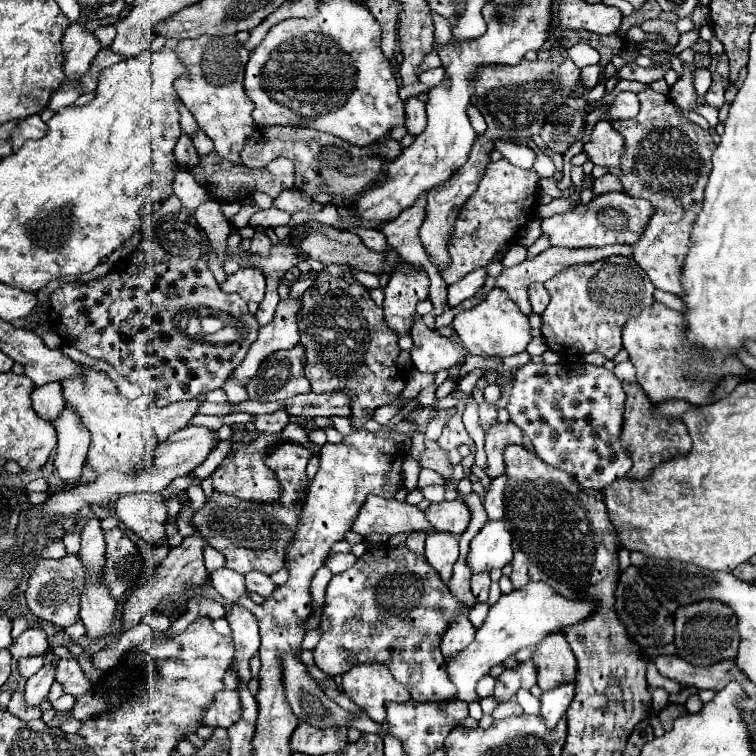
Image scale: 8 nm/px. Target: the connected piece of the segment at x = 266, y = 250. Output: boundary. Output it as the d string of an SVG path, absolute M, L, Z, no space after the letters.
M256 232L252 236L252 248L250 248L252 254L258 254L260 258L268 258L270 256L270 248L272 248L272 242L264 232Z

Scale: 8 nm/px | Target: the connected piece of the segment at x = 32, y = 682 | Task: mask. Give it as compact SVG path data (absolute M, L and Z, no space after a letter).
M46 654L46 664L44 668L34 674L32 678L26 680L26 690L24 690L24 702L26 706L40 706L48 698L48 690L54 682L54 668L56 668L56 658L52 654Z

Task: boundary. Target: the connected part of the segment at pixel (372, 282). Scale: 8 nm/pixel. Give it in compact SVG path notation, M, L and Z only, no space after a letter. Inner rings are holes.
M358 270L356 278L358 278L358 280L360 280L360 284L362 284L362 286L366 286L368 290L372 290L372 288L380 288L380 278L378 278L378 276L374 276L374 274L360 272L360 270Z

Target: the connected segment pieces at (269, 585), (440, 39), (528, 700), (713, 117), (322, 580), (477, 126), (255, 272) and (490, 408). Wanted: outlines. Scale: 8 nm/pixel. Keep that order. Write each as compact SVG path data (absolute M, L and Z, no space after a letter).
M258 570L248 572L248 574L244 576L244 580L246 580L246 590L248 590L248 592L256 592L256 594L260 594L260 596L264 596L264 598L270 598L272 592L276 590L276 584L274 584L266 574L262 574L262 572L258 572Z
M431 11L430 14L435 27L435 43L438 46L448 44L450 38L452 38L452 34L450 34L450 21L433 11Z
M518 690L516 692L516 702L522 706L524 712L528 714L538 714L540 712L540 700L536 696L530 694L530 690Z
M705 104L704 107L698 107L694 111L702 115L713 128L715 128L719 123L719 111L714 107Z
M322 566L314 578L312 578L312 584L310 584L310 594L312 594L312 610L320 610L322 604L324 604L324 592L326 592L326 586L332 578L332 572L328 570L328 566Z
M474 105L468 108L468 116L470 118L470 122L474 130L478 134L483 134L487 129L487 124L482 114L479 112L479 110Z
M240 268L238 272L230 274L226 282L220 284L220 290L236 292L246 302L262 302L264 286L266 286L264 274L258 268Z
M486 401L479 405L479 424L485 434L497 421L497 408L495 406Z

